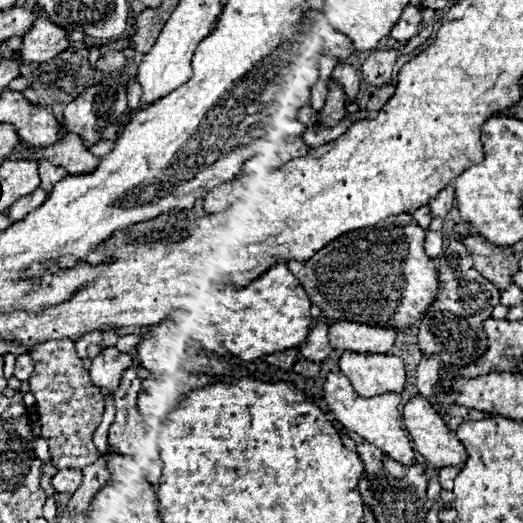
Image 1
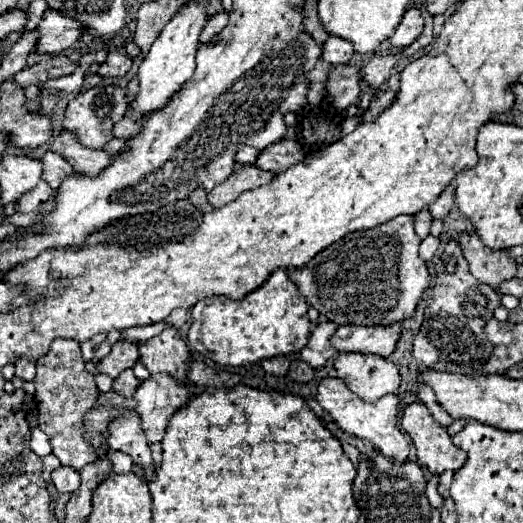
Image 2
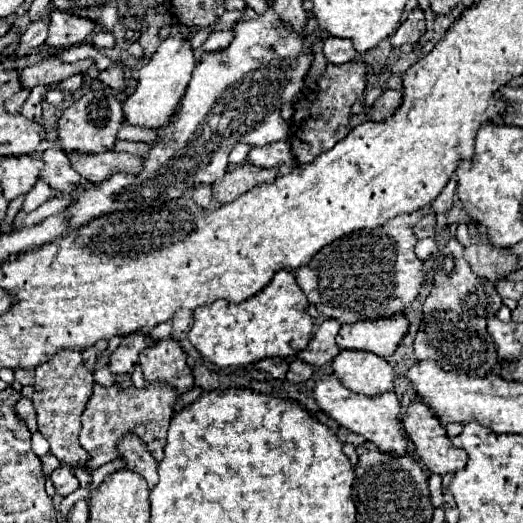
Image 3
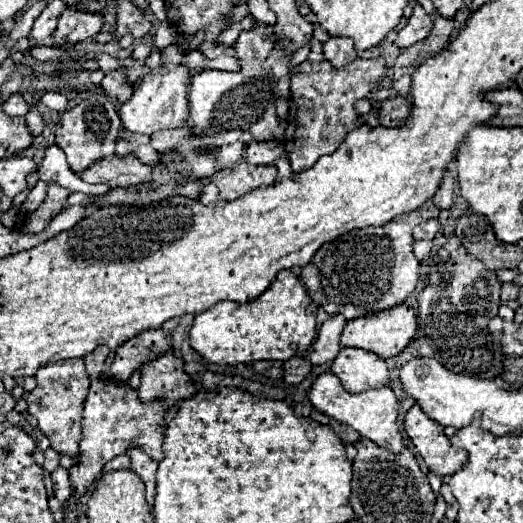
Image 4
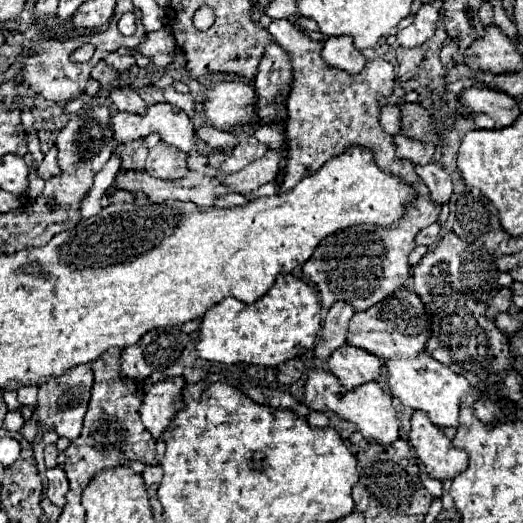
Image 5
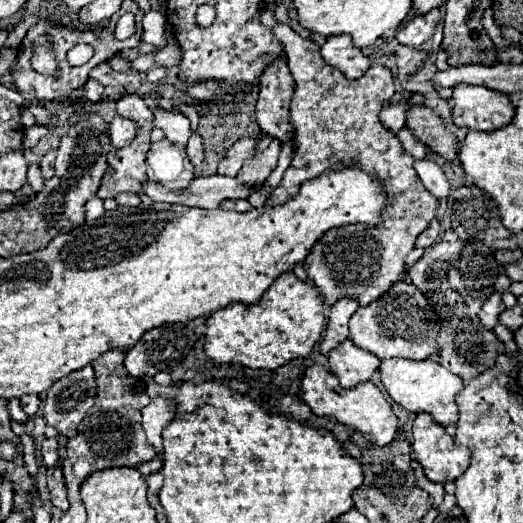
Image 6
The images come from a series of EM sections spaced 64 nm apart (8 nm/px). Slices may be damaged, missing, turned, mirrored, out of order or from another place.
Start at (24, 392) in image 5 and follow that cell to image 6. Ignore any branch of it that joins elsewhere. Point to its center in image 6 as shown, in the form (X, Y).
(31, 404)

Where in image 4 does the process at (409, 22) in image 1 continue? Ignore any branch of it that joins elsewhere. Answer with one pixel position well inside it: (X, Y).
(419, 26)

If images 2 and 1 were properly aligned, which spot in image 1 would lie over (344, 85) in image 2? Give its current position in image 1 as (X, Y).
(346, 80)

